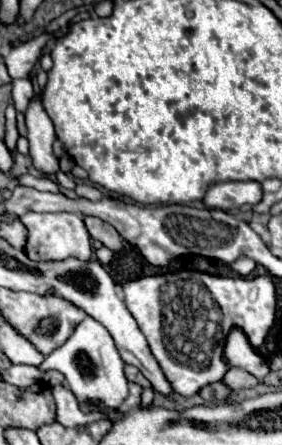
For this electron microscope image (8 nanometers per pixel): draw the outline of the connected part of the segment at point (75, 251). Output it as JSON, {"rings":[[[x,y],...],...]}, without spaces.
{"rings":[[[27,213],[21,217],[23,225],[27,227],[27,245],[25,253],[31,261],[65,261],[69,257],[89,261],[91,251],[91,237],[83,225],[83,219],[77,213]]]}

